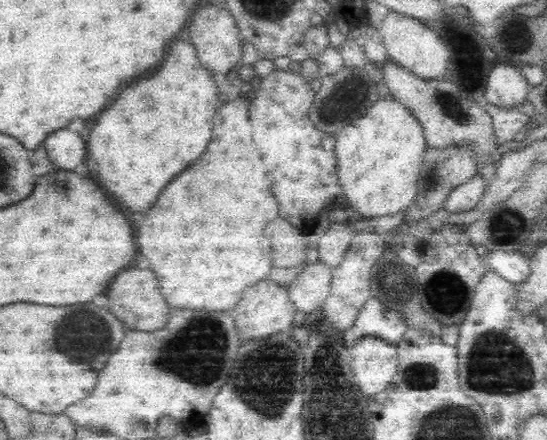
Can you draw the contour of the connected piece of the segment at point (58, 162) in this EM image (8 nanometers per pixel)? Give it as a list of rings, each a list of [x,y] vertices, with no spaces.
[[[58,127],[58,129],[48,131],[41,144],[52,160],[54,168],[72,170],[84,163],[82,137],[68,128]]]

